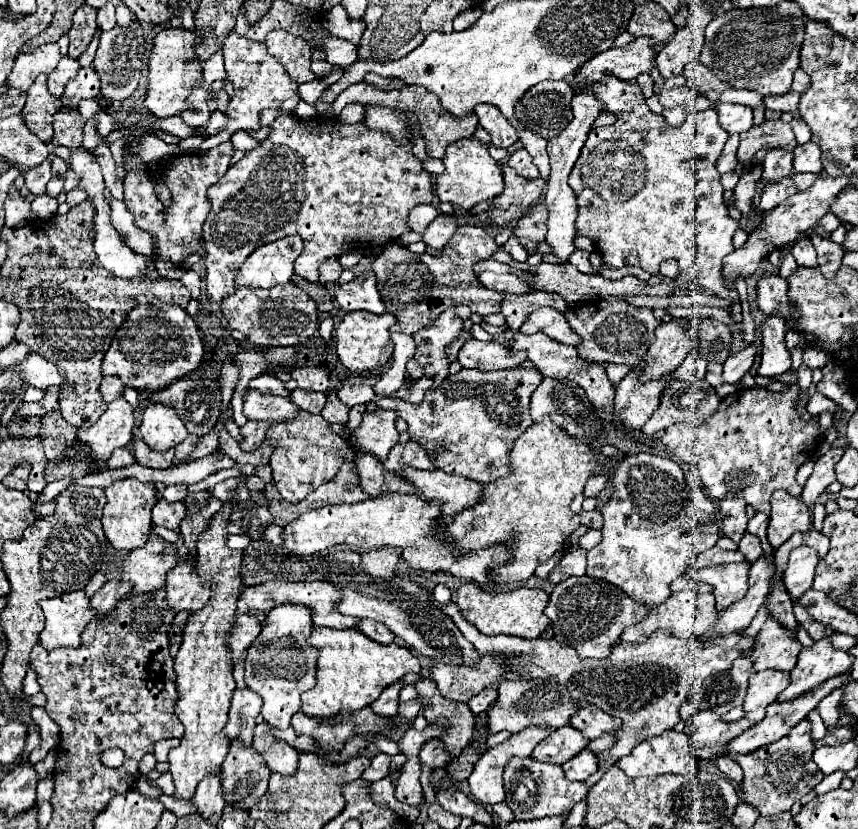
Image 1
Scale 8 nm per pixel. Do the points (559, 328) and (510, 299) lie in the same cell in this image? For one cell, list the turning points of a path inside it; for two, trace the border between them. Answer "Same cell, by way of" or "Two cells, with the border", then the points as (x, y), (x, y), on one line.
Two cells, with the border (518, 333), (519, 328), (529, 319), (529, 316), (533, 312), (539, 311), (539, 308), (549, 307), (564, 313)

